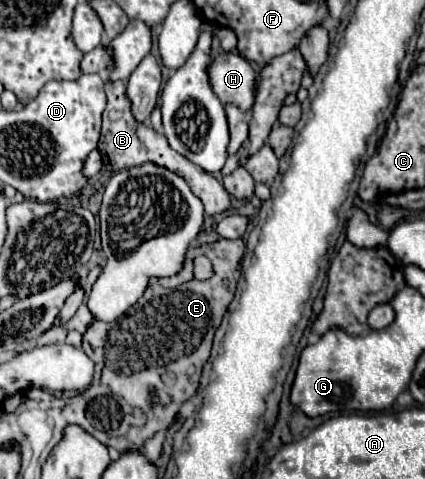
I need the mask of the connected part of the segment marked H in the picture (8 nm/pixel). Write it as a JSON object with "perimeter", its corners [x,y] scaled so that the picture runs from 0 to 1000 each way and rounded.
{"perimeter":[[[520,111],[501,119],[492,161],[506,198],[525,215],[548,215],[567,232],[595,228],[605,152],[581,123],[558,111]]]}

